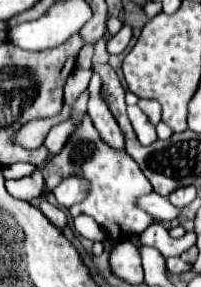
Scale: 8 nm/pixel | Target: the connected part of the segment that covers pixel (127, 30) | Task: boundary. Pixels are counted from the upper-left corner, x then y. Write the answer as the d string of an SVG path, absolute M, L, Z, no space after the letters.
M123 25L123 29L121 29L115 37L111 37L111 41L107 43L109 55L121 53L121 51L129 45L129 41L131 41L131 27L129 27L129 25Z

